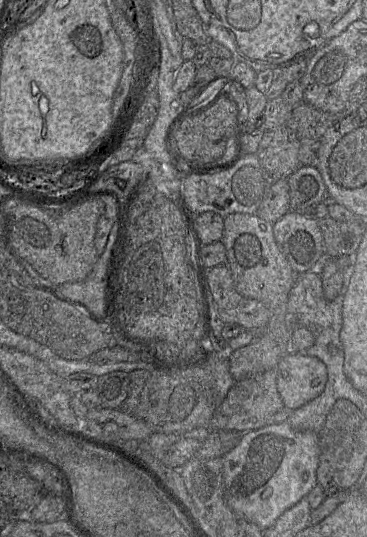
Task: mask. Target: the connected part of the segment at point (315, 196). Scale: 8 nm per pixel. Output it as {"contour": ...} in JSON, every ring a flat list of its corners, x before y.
{"contour":[[299,166,287,181,290,211,301,214,302,209,309,205,330,201,327,187,316,166]]}

